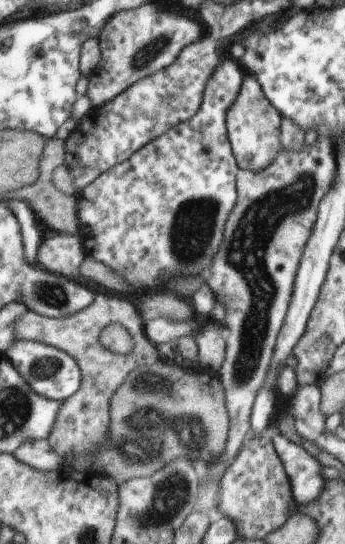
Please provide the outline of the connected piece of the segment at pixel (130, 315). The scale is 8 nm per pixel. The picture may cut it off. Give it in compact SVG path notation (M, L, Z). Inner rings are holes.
M95 295L88 307L62 319L47 318L27 310L17 322L16 342L27 339L54 346L72 356L81 369L81 386L69 398L60 401L57 418L45 438L65 462L85 451L92 453L95 447L102 445L108 436L110 396L138 364L152 364L157 359L155 345L145 340L144 330L139 328L141 320L133 304L123 298L115 298L119 296ZM111 322L119 322L122 329L130 334L131 353L122 355L110 352L99 344L99 332Z

